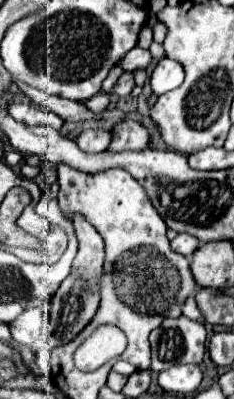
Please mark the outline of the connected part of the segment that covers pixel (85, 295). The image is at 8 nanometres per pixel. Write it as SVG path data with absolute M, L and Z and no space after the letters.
M79 213L73 215L73 225L75 225L75 235L79 239L79 251L73 259L73 269L71 269L69 277L65 277L65 281L61 283L57 293L47 303L47 327L51 331L51 337L49 337L51 347L59 347L59 345L65 345L71 339L75 339L91 323L91 319L95 317L95 313L99 309L99 301L101 301L99 281L103 277L103 261L105 261L103 237Z

